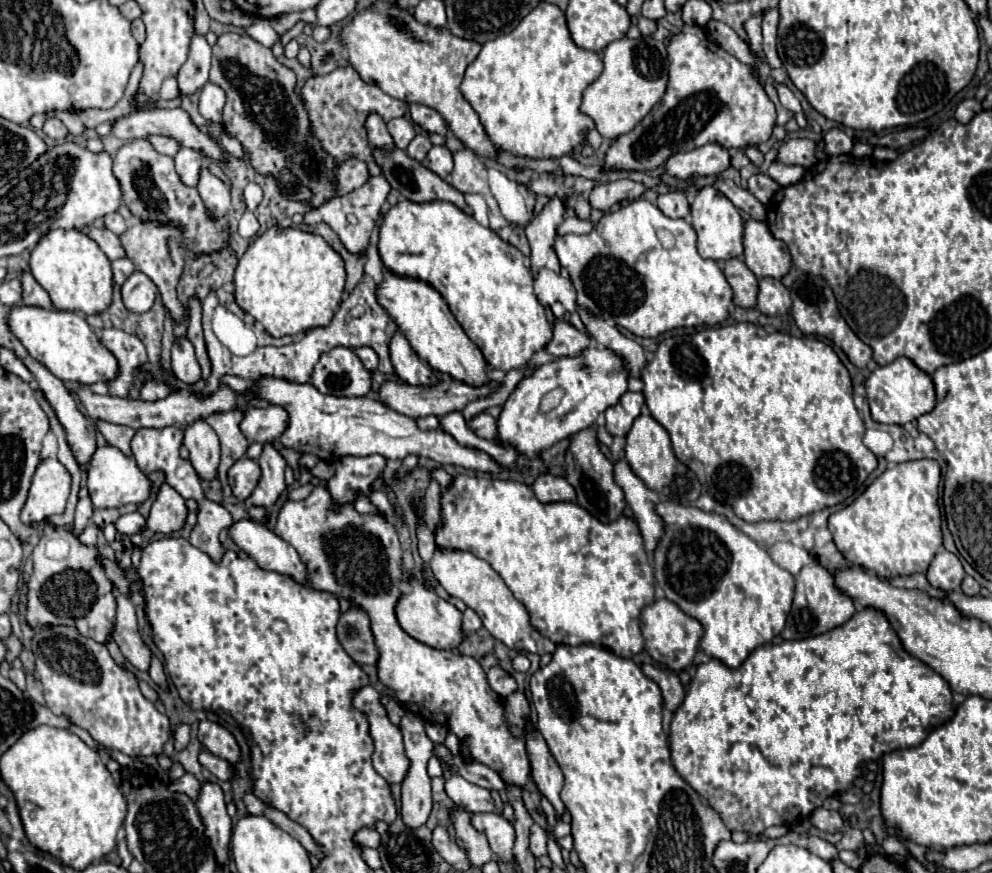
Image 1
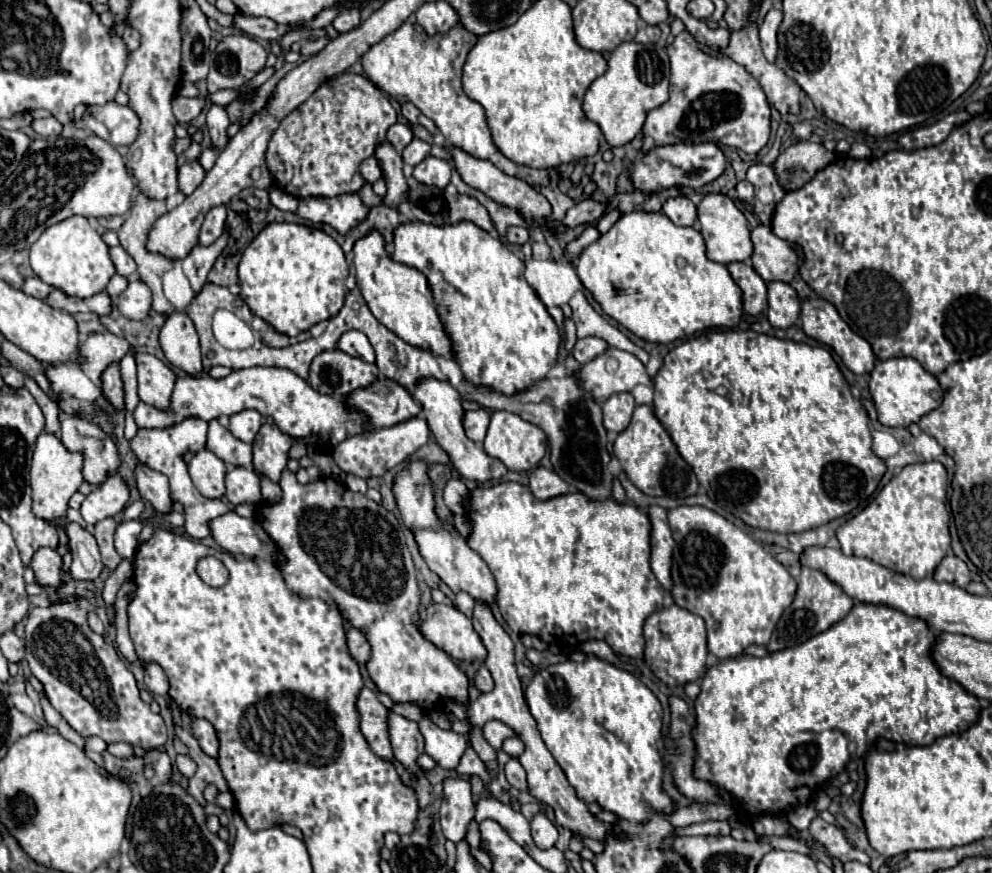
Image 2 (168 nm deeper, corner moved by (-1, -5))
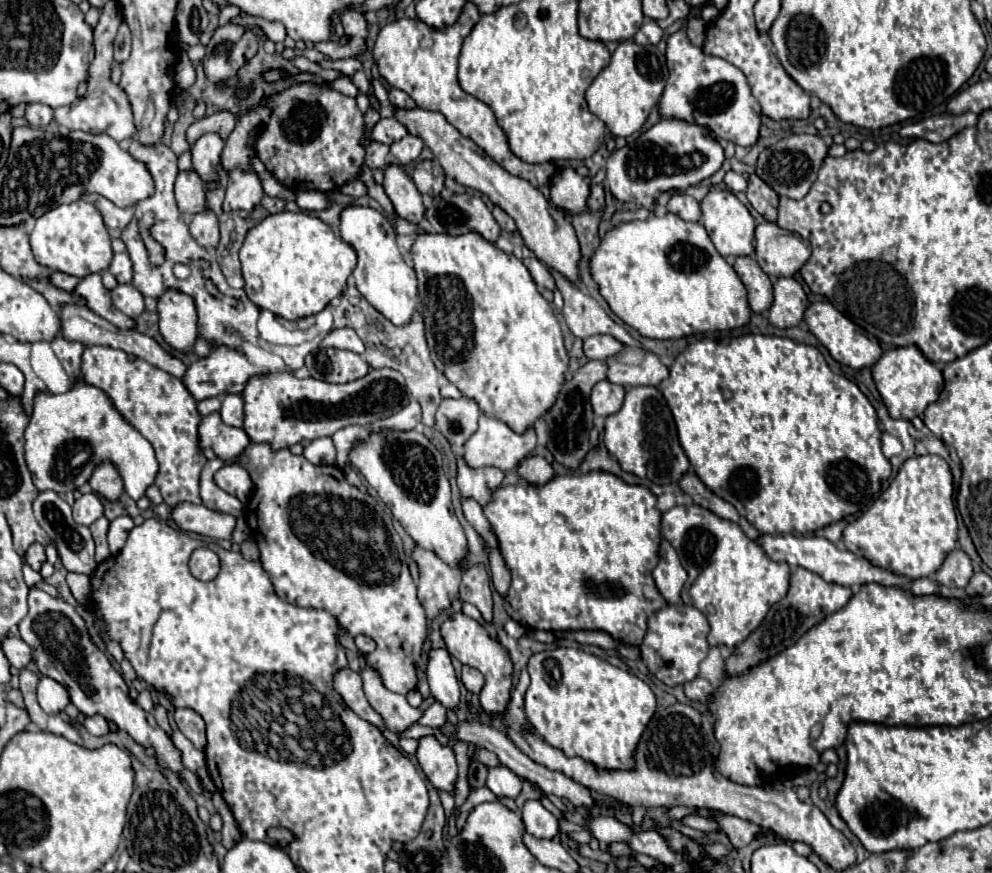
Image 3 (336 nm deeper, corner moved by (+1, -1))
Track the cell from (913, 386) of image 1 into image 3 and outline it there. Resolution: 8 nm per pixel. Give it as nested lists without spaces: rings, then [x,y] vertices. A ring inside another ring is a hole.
[[[915,345],[907,347],[895,347],[881,355],[881,359],[873,365],[873,381],[877,385],[877,391],[887,407],[887,413],[891,419],[913,419],[921,417],[925,407],[939,399],[939,393],[943,389],[943,375],[937,365],[927,361],[923,353]]]

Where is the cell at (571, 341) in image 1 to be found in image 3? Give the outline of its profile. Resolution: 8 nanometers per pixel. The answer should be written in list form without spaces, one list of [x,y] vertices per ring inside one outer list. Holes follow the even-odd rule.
[[[591,335],[583,341],[583,353],[587,359],[605,361],[607,357],[613,357],[615,353],[619,353],[619,349],[623,349],[623,345],[615,341],[611,335]]]

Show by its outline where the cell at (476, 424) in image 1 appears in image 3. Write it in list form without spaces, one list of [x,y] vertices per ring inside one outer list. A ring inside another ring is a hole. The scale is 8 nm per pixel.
[[[469,397],[443,399],[435,415],[437,429],[459,451],[465,445],[465,441],[475,433],[479,415],[479,405]]]

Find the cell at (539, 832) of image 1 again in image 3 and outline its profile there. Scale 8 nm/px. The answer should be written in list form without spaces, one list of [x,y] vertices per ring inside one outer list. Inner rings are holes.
[[[527,801],[523,811],[521,811],[523,823],[527,833],[531,833],[533,837],[539,839],[553,839],[559,833],[559,825],[557,825],[557,817],[547,811],[541,801]]]

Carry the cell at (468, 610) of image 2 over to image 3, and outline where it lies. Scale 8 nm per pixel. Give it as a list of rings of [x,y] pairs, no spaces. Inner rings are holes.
[[[415,547],[413,559],[421,569],[417,597],[427,611],[427,619],[433,619],[437,615],[437,609],[449,607],[451,601],[459,595],[463,573],[459,569],[451,569],[449,565],[439,561],[435,553],[421,547]]]

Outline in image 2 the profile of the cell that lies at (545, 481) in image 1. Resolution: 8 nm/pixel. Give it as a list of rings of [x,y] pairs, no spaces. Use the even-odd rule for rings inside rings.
[[[545,467],[533,469],[529,477],[529,489],[537,499],[543,499],[543,501],[569,493],[569,485],[565,485],[565,481],[561,481],[561,477],[557,477],[555,471]]]

